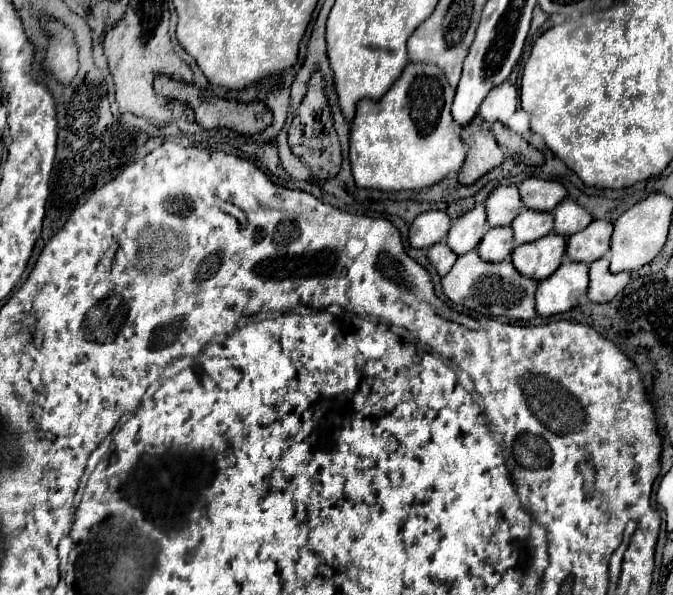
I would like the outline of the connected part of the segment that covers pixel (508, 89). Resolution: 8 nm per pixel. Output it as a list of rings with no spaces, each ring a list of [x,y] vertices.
[[[506,81],[506,83],[502,83],[500,87],[496,87],[488,93],[488,97],[484,99],[478,113],[490,123],[500,121],[500,123],[506,125],[506,121],[516,111],[516,101],[518,101],[516,87],[510,81]]]

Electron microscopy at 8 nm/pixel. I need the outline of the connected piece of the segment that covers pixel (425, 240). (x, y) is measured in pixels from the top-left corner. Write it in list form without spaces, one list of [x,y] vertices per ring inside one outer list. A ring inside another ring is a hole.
[[[426,211],[410,223],[410,245],[414,249],[428,249],[440,243],[450,229],[450,219],[444,211]]]

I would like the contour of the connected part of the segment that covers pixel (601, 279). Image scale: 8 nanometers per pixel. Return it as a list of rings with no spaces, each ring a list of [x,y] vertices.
[[[602,257],[600,261],[594,261],[590,265],[590,287],[588,287],[588,299],[594,303],[612,301],[630,281],[630,273],[610,273],[608,271],[608,259]]]

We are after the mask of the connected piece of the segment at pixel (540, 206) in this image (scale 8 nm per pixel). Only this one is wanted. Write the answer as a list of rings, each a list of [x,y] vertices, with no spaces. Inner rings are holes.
[[[524,179],[520,185],[520,197],[524,207],[532,211],[552,211],[558,203],[568,197],[568,191],[558,181],[544,181],[544,179]]]

